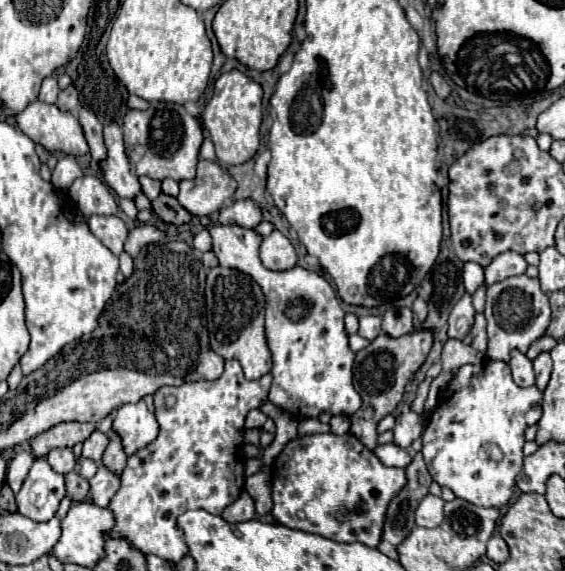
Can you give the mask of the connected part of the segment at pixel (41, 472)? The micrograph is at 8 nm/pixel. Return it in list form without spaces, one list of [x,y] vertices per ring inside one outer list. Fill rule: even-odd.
[[[36,458],[22,490],[16,494],[18,512],[36,522],[48,522],[54,518],[64,494],[64,476],[54,472],[46,458]]]

